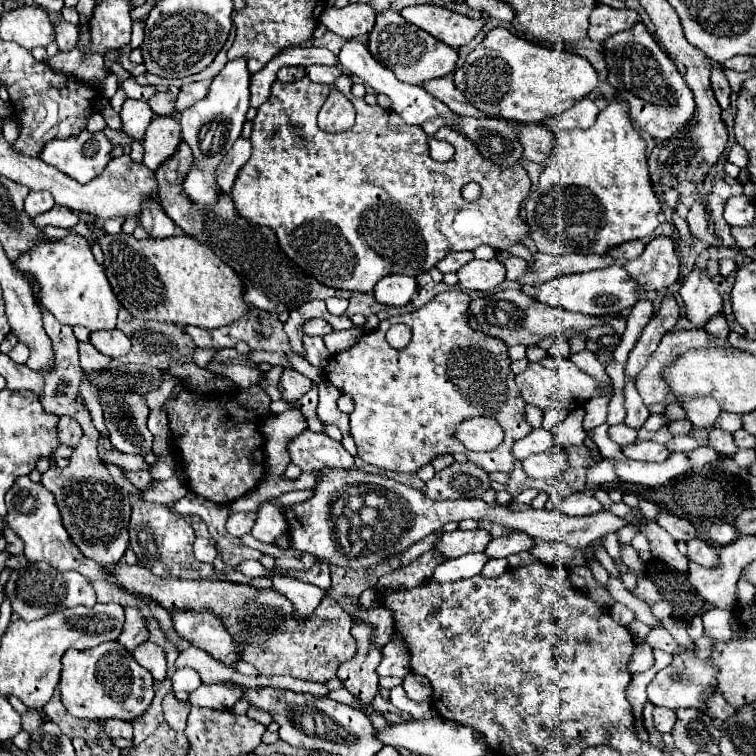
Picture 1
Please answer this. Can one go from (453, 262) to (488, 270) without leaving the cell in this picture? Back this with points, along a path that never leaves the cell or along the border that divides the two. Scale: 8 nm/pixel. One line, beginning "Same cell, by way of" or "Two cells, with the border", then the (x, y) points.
Two cells, with the border (456, 273), (459, 272), (459, 269), (462, 269), (467, 263), (469, 263), (469, 261), (472, 261), (474, 258)

